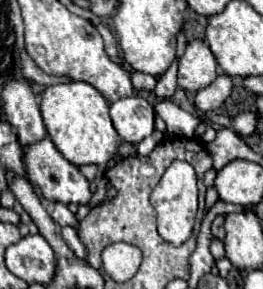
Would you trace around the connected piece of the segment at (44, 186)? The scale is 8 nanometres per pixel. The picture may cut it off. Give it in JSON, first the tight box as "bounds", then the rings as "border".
{"bounds":[22,137,92,205],"border":[[[44,137],[42,141],[30,143],[22,147],[22,165],[26,171],[28,181],[40,191],[40,195],[50,201],[50,203],[78,203],[78,205],[86,205],[92,197],[90,189],[88,189],[88,181],[86,177],[78,171],[76,165],[72,165],[52,143],[50,137]]]}

